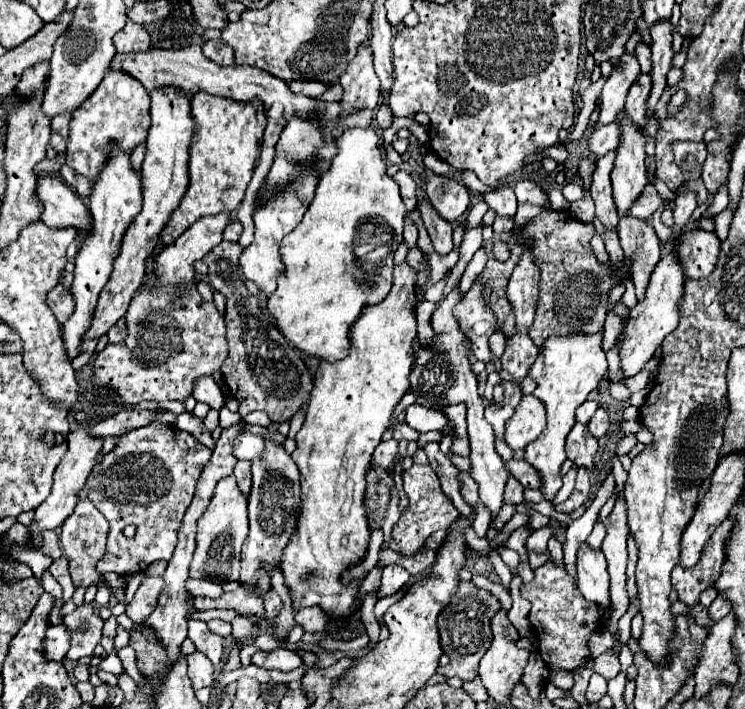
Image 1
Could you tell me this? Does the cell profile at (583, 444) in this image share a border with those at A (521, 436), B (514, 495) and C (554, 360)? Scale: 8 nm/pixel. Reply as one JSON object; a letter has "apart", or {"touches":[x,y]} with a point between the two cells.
{"A":"apart","B":"apart","C":{"touches":[565,441]}}

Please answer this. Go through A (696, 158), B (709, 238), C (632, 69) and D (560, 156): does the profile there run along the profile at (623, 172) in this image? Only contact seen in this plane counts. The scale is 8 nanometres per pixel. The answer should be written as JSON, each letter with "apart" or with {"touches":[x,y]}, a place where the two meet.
{"A":"apart","B":"apart","C":{"touches":[618,112]},"D":"apart"}

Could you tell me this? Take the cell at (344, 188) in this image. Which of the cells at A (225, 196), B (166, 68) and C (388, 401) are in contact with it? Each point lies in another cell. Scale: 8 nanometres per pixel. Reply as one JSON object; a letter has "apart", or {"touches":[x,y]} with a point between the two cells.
{"A":"apart","B":{"touches":[358,127]},"C":{"touches":[348,338]}}

